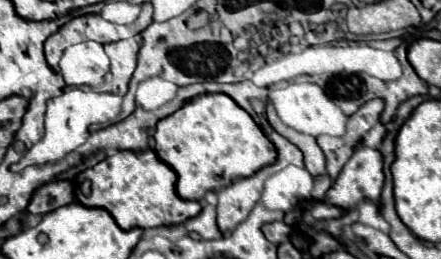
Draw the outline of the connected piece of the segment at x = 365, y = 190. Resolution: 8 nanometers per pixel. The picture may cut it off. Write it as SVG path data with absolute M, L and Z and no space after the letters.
M361 147L345 163L325 193L325 201L349 211L363 199L379 199L383 179L383 159L379 149Z

